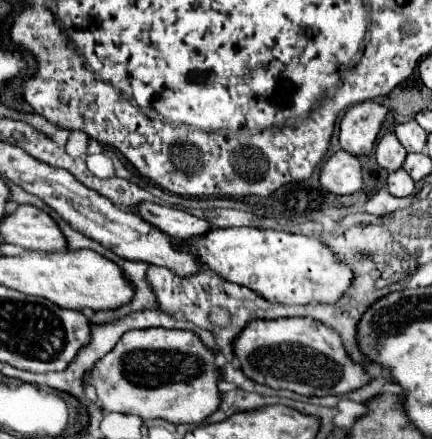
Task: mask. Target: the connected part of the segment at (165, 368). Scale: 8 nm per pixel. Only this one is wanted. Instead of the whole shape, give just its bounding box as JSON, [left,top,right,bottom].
[94,327,220,423]

